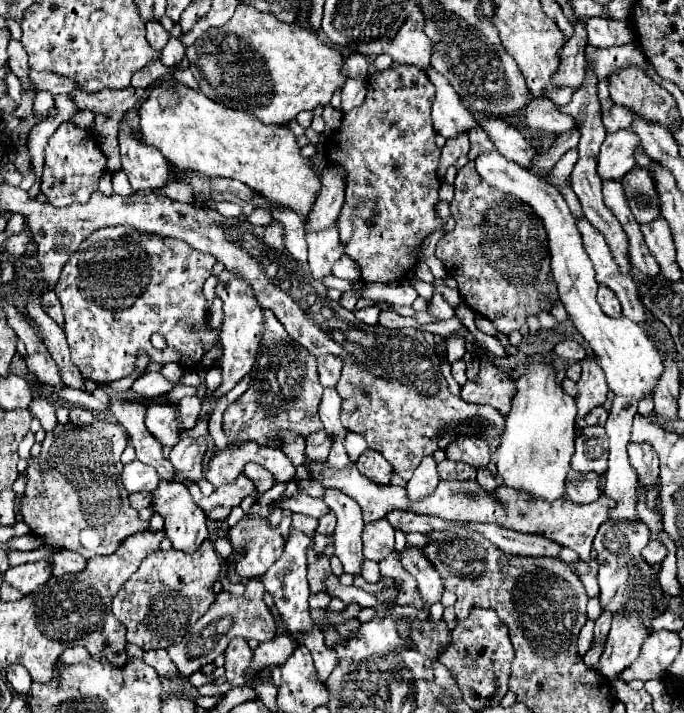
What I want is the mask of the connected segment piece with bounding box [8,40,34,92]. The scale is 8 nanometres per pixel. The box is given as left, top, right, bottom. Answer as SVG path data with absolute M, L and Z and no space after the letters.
M10 40L10 62L8 66L12 68L12 72L20 78L20 84L22 84L22 92L26 90L34 90L34 86L30 86L30 78L28 78L28 54L24 50L24 46L16 40Z

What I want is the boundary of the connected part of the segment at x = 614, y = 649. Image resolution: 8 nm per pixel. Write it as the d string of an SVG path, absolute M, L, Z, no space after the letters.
M616 614L610 626L610 634L606 640L606 648L600 656L598 672L610 680L616 680L618 674L628 668L634 658L638 658L638 650L642 642L650 636L648 628L642 624L638 614L624 616Z

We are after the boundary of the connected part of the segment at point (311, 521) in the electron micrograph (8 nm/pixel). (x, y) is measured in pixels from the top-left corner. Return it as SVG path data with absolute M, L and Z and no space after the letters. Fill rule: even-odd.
M292 514L292 526L298 528L298 530L304 530L310 536L314 536L314 530L318 526L318 520L316 518L310 518L310 516L304 516L304 514Z

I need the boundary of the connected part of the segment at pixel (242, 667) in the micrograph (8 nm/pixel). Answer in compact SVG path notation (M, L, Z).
M234 638L226 650L226 678L230 686L244 686L250 684L246 678L246 666L250 666L252 650L244 638Z

